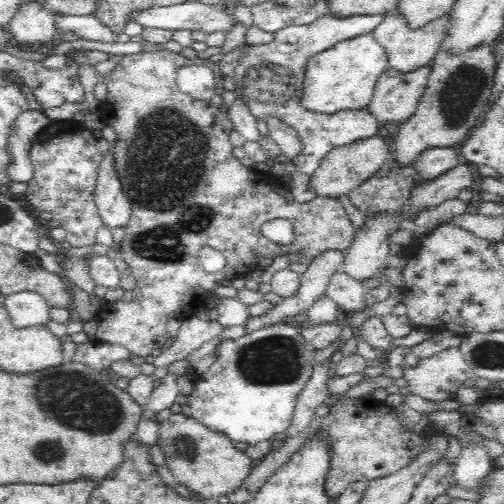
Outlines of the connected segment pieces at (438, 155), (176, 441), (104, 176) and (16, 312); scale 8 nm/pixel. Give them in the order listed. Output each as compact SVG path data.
M450 147L434 148L425 152L420 162L416 162L415 168L419 170L420 177L424 178L424 181L438 180L440 176L446 174L459 166L460 158L458 154Z
M171 413L170 416L163 417L158 421L159 435L157 445L161 448L165 456L165 466L172 472L175 482L186 486L198 499L217 499L219 496L232 494L238 490L244 481L251 474L252 462L254 458L247 455L244 450L239 450L236 443L221 432L212 432L204 424L197 422L195 418L187 417L183 413Z
M112 154L105 155L103 167L96 182L95 204L101 224L108 230L124 228L131 222L131 205L112 167Z
M23 291L5 296L2 307L9 324L16 329L46 327L50 319L48 303L36 292Z

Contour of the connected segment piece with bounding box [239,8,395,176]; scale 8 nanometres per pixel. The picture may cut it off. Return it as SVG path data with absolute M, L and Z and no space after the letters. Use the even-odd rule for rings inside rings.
M384 8L381 12L358 14L343 19L334 19L326 15L305 25L287 26L275 32L271 43L252 45L247 57L239 63L239 94L246 97L255 118L264 119L264 116L268 114L275 114L296 130L300 138L301 150L290 160L299 172L308 176L312 175L318 169L320 160L332 150L372 138L379 127L365 109L340 111L333 115L314 115L298 107L296 102L308 59L343 40L371 33L388 15L392 14L395 14L395 10Z

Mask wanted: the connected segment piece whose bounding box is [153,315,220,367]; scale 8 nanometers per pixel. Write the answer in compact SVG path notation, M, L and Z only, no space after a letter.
M196 315L182 319L176 340L169 348L155 354L153 364L156 367L167 367L176 360L184 360L194 350L198 350L204 342L217 336L218 332L220 332L220 327L216 322L203 321Z

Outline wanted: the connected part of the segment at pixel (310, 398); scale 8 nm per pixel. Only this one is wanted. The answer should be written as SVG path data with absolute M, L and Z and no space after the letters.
M326 362L320 368L313 370L311 379L304 385L303 391L298 395L298 400L293 412L292 426L286 431L288 435L296 434L310 423L310 418L330 393L327 389L329 379L327 373L332 363Z

